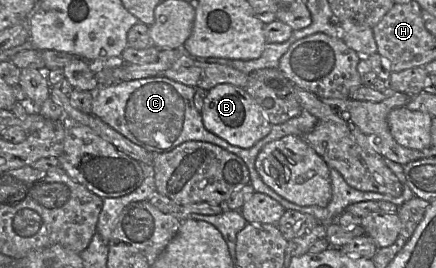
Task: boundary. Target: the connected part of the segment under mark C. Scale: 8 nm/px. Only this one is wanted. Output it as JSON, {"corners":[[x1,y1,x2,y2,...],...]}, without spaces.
{"corners":[[154,76,129,81,123,81,110,86,98,87,94,93,91,114,97,116,114,130,128,138,135,144,145,148,153,154,168,152,186,141,203,141,218,145,219,147,239,156,247,165,250,174,250,184,254,190,266,194,279,202,286,210,294,210,314,216,320,223,330,223,337,221,337,218,351,204,362,201,387,201,396,206,402,205,412,197,413,192,407,185,404,166,384,158,387,167,396,175,402,183,403,192,400,196,394,197,389,194,380,194,375,192,363,192,352,188,341,174,333,168,330,168,330,178,332,184,332,197,329,204,325,207,319,206,299,206,278,195,268,187,255,169,255,161,260,150,269,142,277,140,276,138,288,135,301,136,311,132,316,126,318,119,306,110,295,118,288,120,283,124,273,125,270,133,258,141,253,147,243,149,231,145,226,140,207,130,203,124,200,112,194,104,194,94,196,88,174,81,165,76]]}

